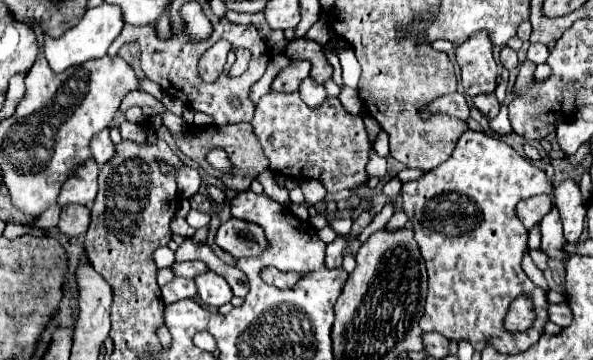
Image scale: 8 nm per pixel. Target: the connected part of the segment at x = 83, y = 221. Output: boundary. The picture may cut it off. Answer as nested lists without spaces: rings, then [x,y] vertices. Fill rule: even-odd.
[[[65,205],[61,209],[61,219],[59,219],[59,231],[69,235],[69,237],[79,237],[87,231],[89,227],[89,209],[79,207],[79,205]]]

